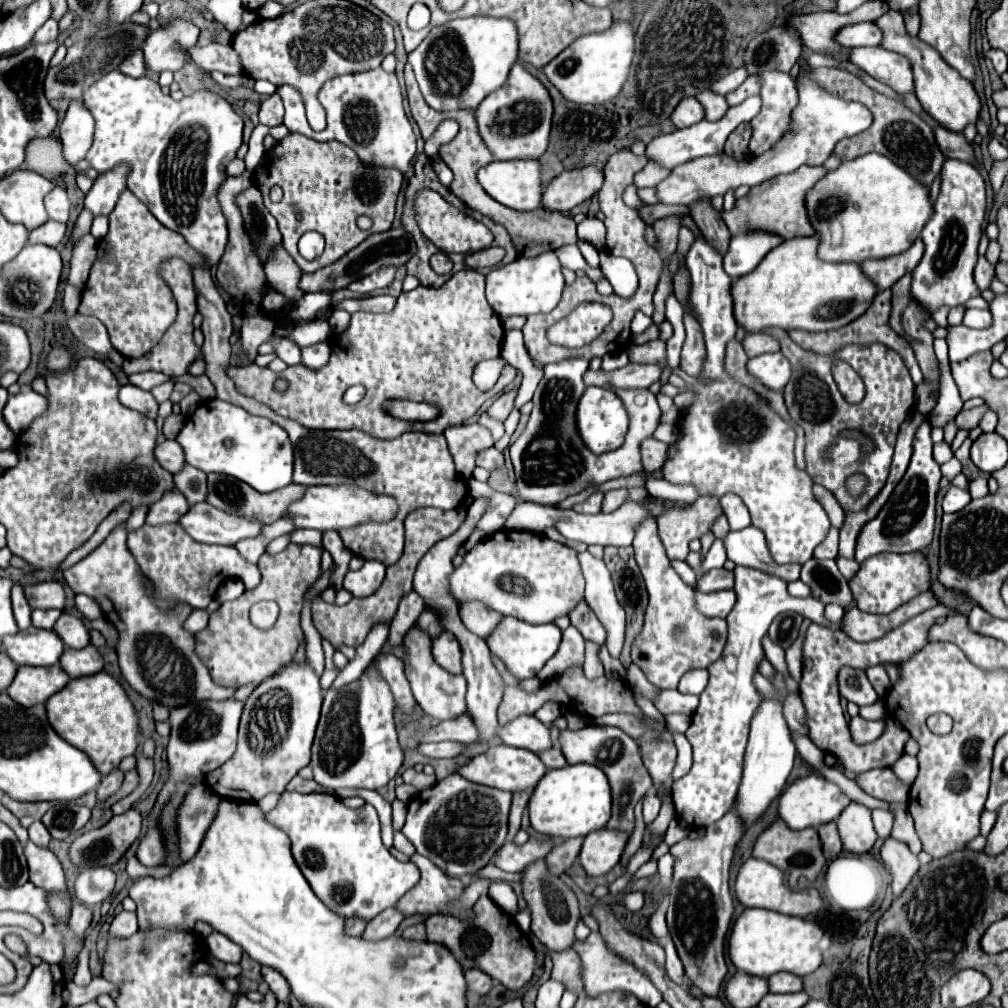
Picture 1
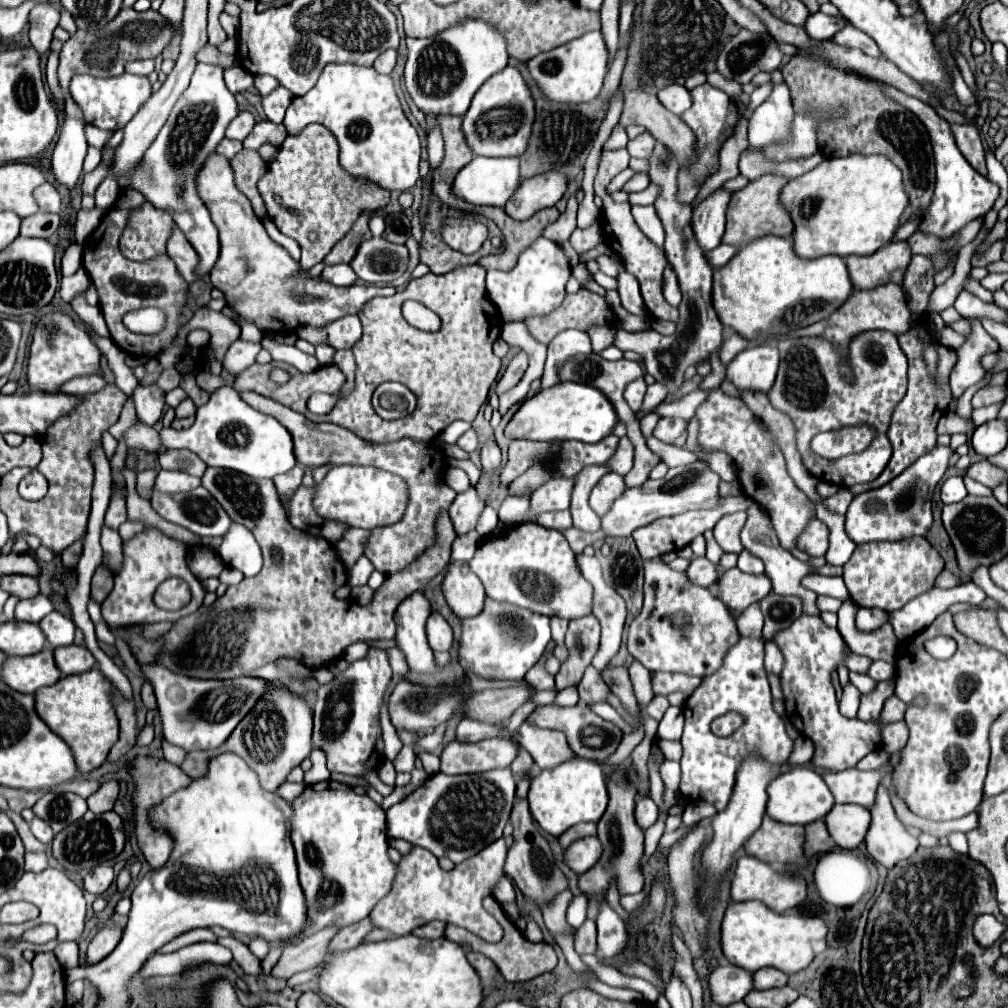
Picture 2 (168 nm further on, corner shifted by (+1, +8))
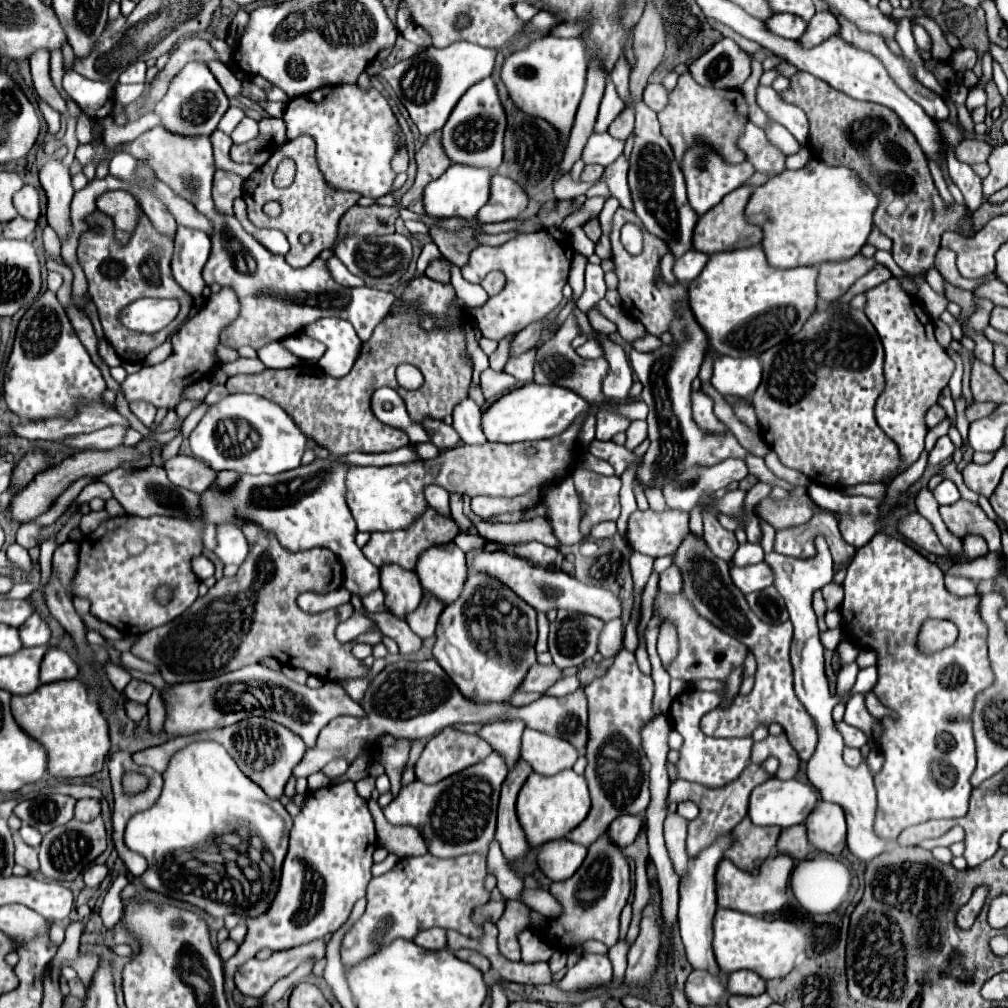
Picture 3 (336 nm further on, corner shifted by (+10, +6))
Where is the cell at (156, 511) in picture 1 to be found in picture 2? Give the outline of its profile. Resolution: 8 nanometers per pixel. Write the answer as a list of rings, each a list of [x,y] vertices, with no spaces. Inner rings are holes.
[[[161,470],[155,480],[155,488],[163,494],[179,494],[179,492],[191,492],[201,484],[201,478],[189,476],[185,472],[169,472]]]

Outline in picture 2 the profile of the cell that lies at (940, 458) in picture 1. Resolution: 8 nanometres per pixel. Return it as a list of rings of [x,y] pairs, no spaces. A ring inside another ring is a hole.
[[[945,412],[937,424],[937,434],[959,434],[959,432],[971,432],[975,426],[973,422],[961,420],[957,414],[953,412]]]

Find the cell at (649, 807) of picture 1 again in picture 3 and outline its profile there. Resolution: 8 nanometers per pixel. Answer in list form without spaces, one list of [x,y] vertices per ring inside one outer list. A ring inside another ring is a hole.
[[[620,816],[620,818],[616,818],[612,824],[610,824],[610,828],[608,828],[608,838],[616,844],[616,846],[620,846],[620,848],[626,848],[628,844],[632,844],[634,842],[634,838],[638,836],[638,830],[640,830],[640,826],[642,826],[642,822],[638,820],[638,816]]]

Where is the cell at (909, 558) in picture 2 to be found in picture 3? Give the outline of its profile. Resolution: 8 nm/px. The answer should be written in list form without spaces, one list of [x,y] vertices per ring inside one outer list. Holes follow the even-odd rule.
[[[876,534],[876,538],[872,538],[868,544],[864,544],[862,548],[856,550],[856,556],[854,560],[850,562],[848,566],[848,574],[844,578],[844,602],[840,606],[840,616],[842,616],[842,622],[840,622],[840,628],[846,636],[848,642],[852,642],[856,648],[860,646],[862,650],[874,650],[876,652],[876,668],[878,668],[878,682],[876,686],[872,688],[872,692],[876,694],[876,698],[886,706],[886,708],[892,708],[900,714],[900,720],[892,720],[888,716],[884,716],[880,720],[882,724],[882,738],[880,738],[880,748],[882,748],[882,754],[884,754],[884,764],[882,764],[882,770],[874,776],[874,786],[876,786],[876,792],[878,792],[878,808],[876,808],[876,820],[874,820],[874,832],[884,838],[884,840],[896,840],[898,834],[912,826],[912,824],[922,824],[926,820],[932,820],[932,818],[960,818],[968,812],[968,798],[970,798],[970,792],[972,792],[972,786],[970,786],[970,776],[976,768],[976,750],[974,750],[974,738],[972,738],[972,702],[976,698],[976,694],[984,688],[988,688],[992,684],[992,670],[990,670],[990,662],[988,662],[988,652],[986,652],[986,634],[988,634],[988,628],[984,624],[984,620],[980,618],[980,594],[974,594],[974,596],[966,596],[966,598],[960,598],[960,596],[954,596],[946,590],[944,586],[944,574],[942,570],[928,562],[922,554],[918,554],[914,548],[906,546],[902,540],[898,538],[890,538],[886,534]],[[928,618],[946,618],[950,622],[954,622],[958,626],[958,640],[944,648],[942,652],[938,654],[932,654],[932,656],[926,656],[926,654],[920,654],[918,648],[916,648],[916,634],[922,626],[924,620]]]

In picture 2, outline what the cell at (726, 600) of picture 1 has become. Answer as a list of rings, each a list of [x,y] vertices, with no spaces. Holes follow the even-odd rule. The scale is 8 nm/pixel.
[[[739,568],[725,570],[725,574],[717,580],[713,594],[731,610],[743,612],[749,604],[759,602],[771,592],[769,578],[761,576],[745,576]]]

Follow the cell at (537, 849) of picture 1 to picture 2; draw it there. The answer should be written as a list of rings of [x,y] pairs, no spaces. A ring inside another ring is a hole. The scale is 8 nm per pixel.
[[[499,838],[477,856],[471,856],[469,860],[457,864],[451,872],[445,872],[429,850],[413,846],[409,854],[405,854],[399,862],[397,880],[391,892],[373,908],[369,916],[377,928],[385,928],[393,936],[409,934],[413,928],[427,924],[429,920],[441,920],[463,926],[487,942],[497,942],[503,936],[503,928],[489,912],[485,912],[481,900],[491,894],[493,884],[497,884],[497,880],[503,876],[505,856],[507,844],[503,838]]]

